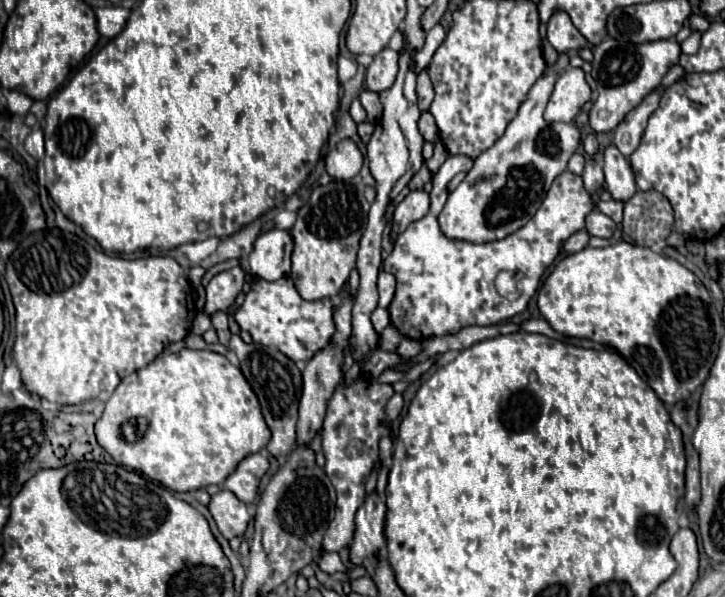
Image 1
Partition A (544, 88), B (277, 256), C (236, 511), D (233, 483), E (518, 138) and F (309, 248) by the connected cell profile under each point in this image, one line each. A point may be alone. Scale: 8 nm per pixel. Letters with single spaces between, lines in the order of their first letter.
A E
B
C
D
F

